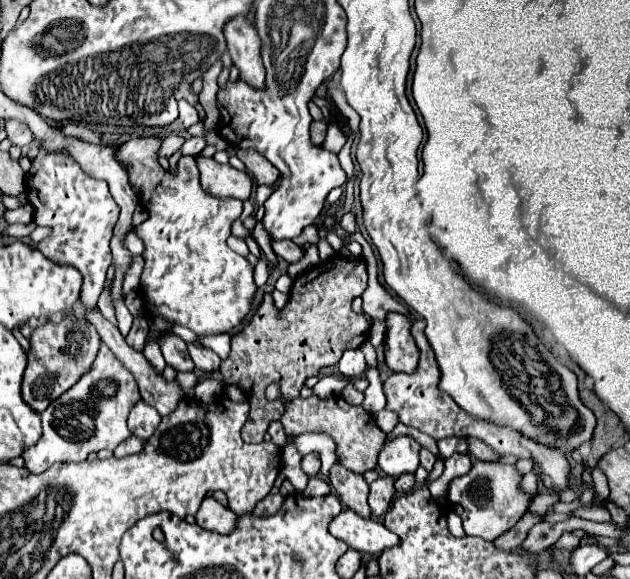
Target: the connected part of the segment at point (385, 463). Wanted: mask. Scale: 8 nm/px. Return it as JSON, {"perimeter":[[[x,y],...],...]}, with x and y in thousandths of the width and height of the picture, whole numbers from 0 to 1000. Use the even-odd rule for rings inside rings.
{"perimeter":[[[633,751],[611,765],[602,782],[602,807],[608,817],[621,824],[633,824],[640,817],[659,817],[665,807],[665,775],[668,769],[656,755]]]}

